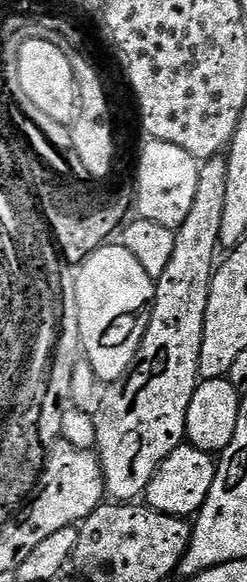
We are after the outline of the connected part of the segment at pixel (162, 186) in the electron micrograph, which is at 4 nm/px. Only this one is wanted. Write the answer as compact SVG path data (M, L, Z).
M148 139L140 151L140 164L136 167L134 182L134 211L146 221L155 221L158 225L177 228L186 221L190 209L194 209L194 197L198 194L200 163L186 149L170 145L166 141Z

